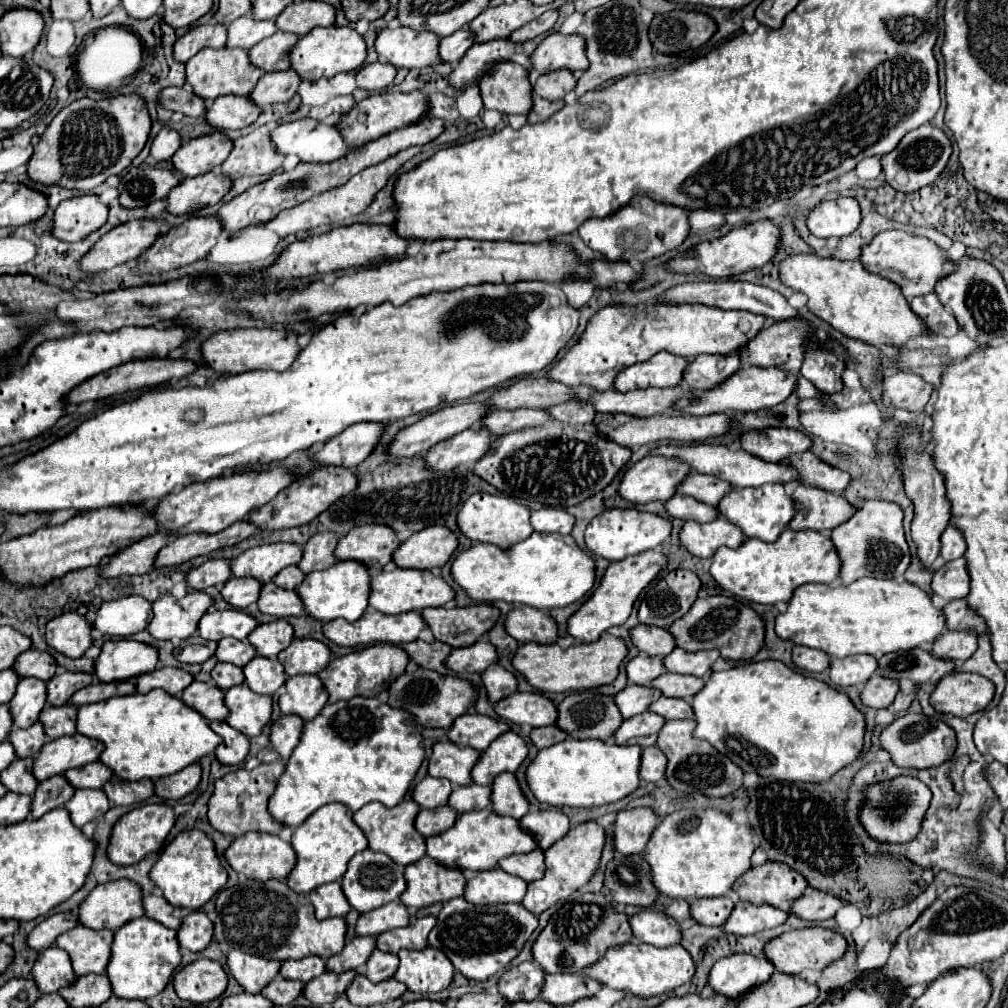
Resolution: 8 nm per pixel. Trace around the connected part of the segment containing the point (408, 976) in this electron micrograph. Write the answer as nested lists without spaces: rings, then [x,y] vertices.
[[[437,948],[423,950],[401,950],[399,968],[393,974],[395,980],[403,982],[407,990],[419,994],[433,994],[445,990],[455,974],[453,964]]]

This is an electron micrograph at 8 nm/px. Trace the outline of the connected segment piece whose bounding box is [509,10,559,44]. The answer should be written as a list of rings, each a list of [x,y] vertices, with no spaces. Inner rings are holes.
[[[547,10],[547,12],[541,14],[537,20],[533,20],[533,22],[529,22],[529,24],[517,28],[517,32],[511,32],[511,34],[509,34],[509,40],[515,42],[515,44],[519,44],[519,42],[533,40],[533,38],[537,38],[537,36],[541,36],[541,34],[547,34],[547,32],[553,28],[553,24],[557,22],[557,16],[559,16],[557,10]]]

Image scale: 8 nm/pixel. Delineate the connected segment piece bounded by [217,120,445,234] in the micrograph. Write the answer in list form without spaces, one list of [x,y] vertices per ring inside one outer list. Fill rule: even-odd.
[[[421,120],[417,124],[409,124],[405,128],[399,128],[399,130],[393,130],[377,140],[371,140],[369,144],[361,146],[361,148],[355,148],[351,150],[347,156],[343,156],[341,160],[333,160],[331,164],[307,164],[307,162],[301,162],[295,166],[295,170],[291,172],[277,172],[273,174],[269,180],[257,184],[257,186],[251,186],[249,190],[245,190],[243,194],[231,198],[227,204],[223,204],[217,212],[219,220],[221,220],[221,226],[227,234],[235,234],[247,226],[253,226],[253,224],[265,224],[269,220],[273,220],[273,216],[277,216],[281,210],[287,210],[287,208],[293,208],[295,204],[301,204],[321,192],[327,192],[329,188],[337,188],[341,184],[345,184],[351,176],[355,176],[357,172],[373,166],[373,164],[379,164],[383,160],[387,160],[389,156],[409,148],[409,146],[417,146],[417,144],[427,144],[431,140],[435,140],[441,132],[443,132],[445,124],[443,120]]]

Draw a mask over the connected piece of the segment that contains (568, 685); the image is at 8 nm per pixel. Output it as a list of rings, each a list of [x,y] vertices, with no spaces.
[[[601,636],[591,644],[573,644],[563,650],[559,644],[541,646],[535,642],[521,644],[511,660],[513,668],[525,676],[525,680],[537,692],[575,692],[579,688],[597,688],[615,680],[621,660],[627,656],[627,646],[619,638]]]

